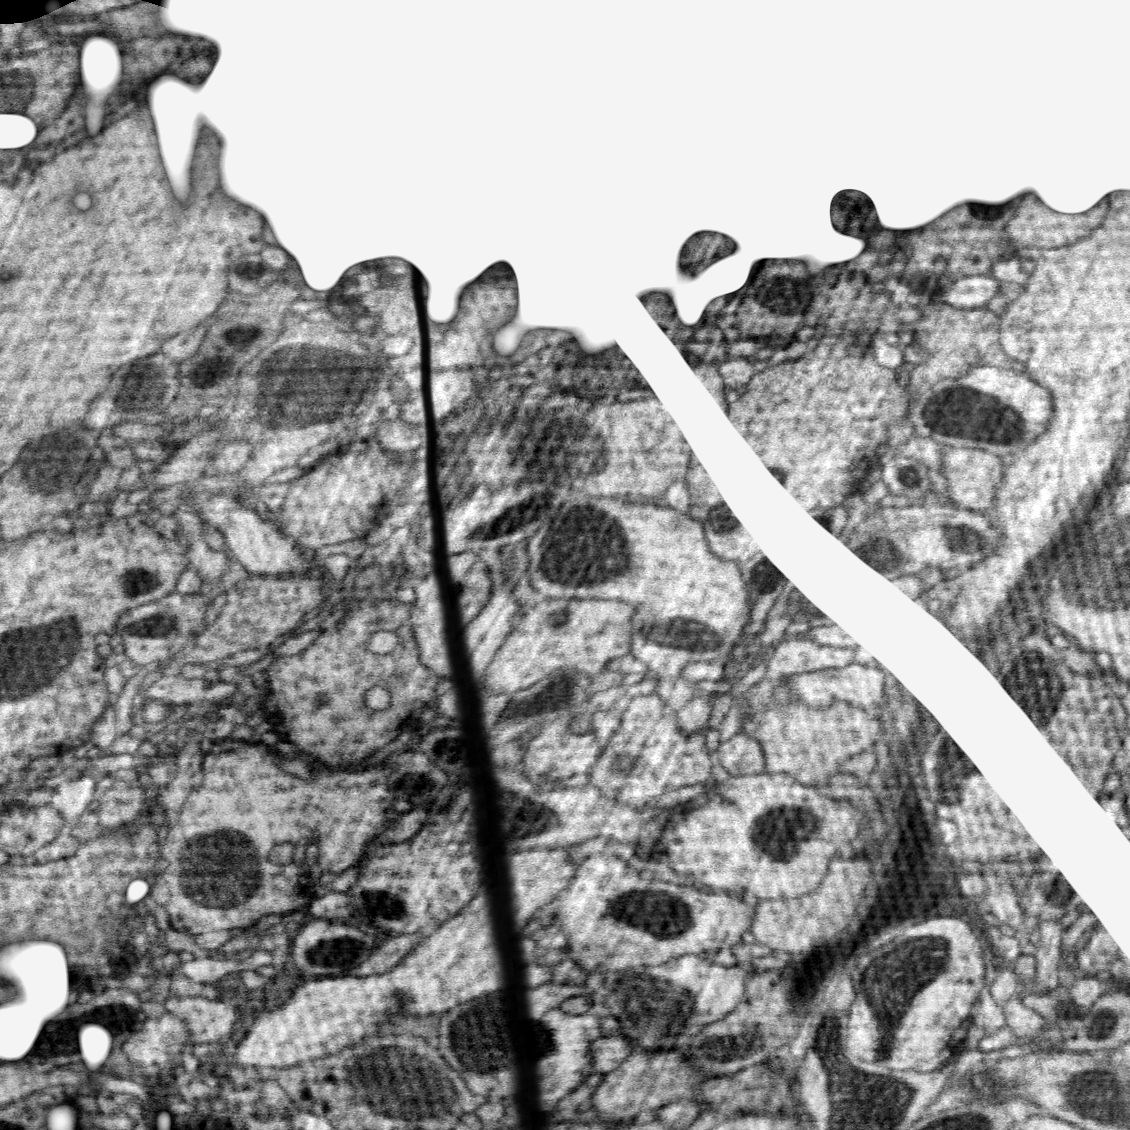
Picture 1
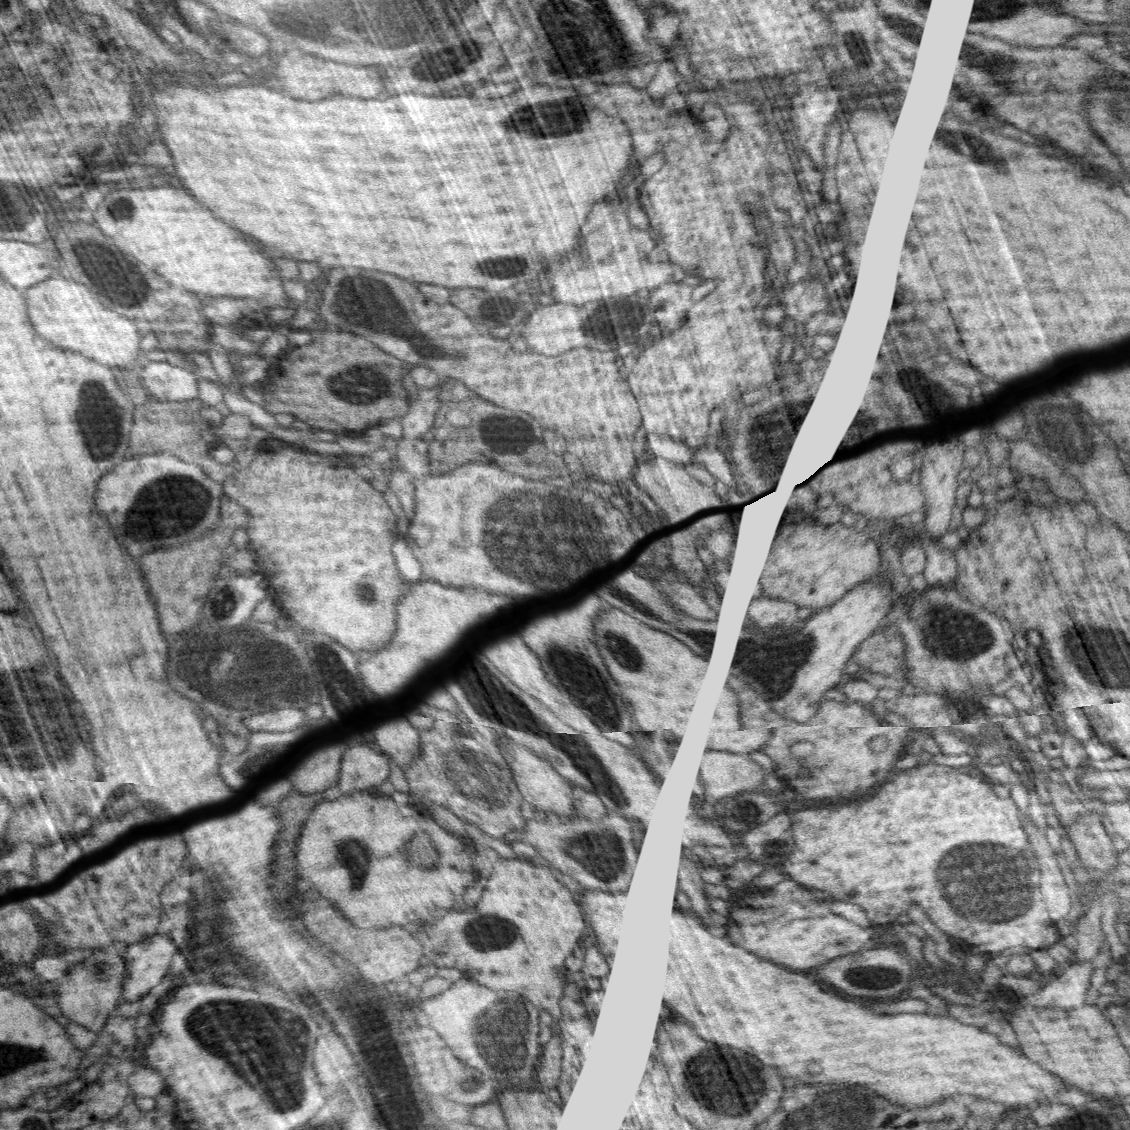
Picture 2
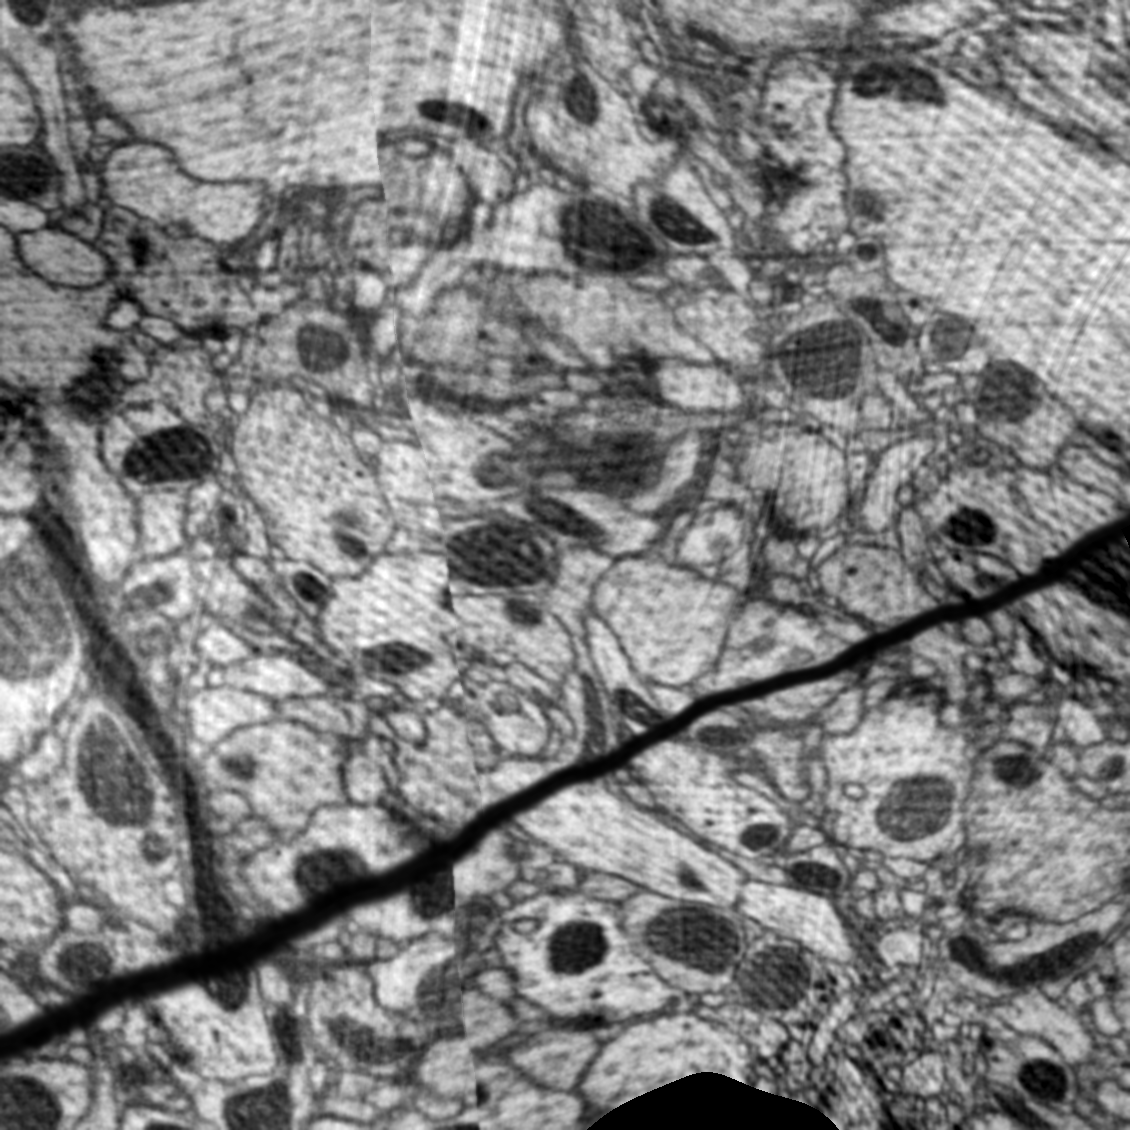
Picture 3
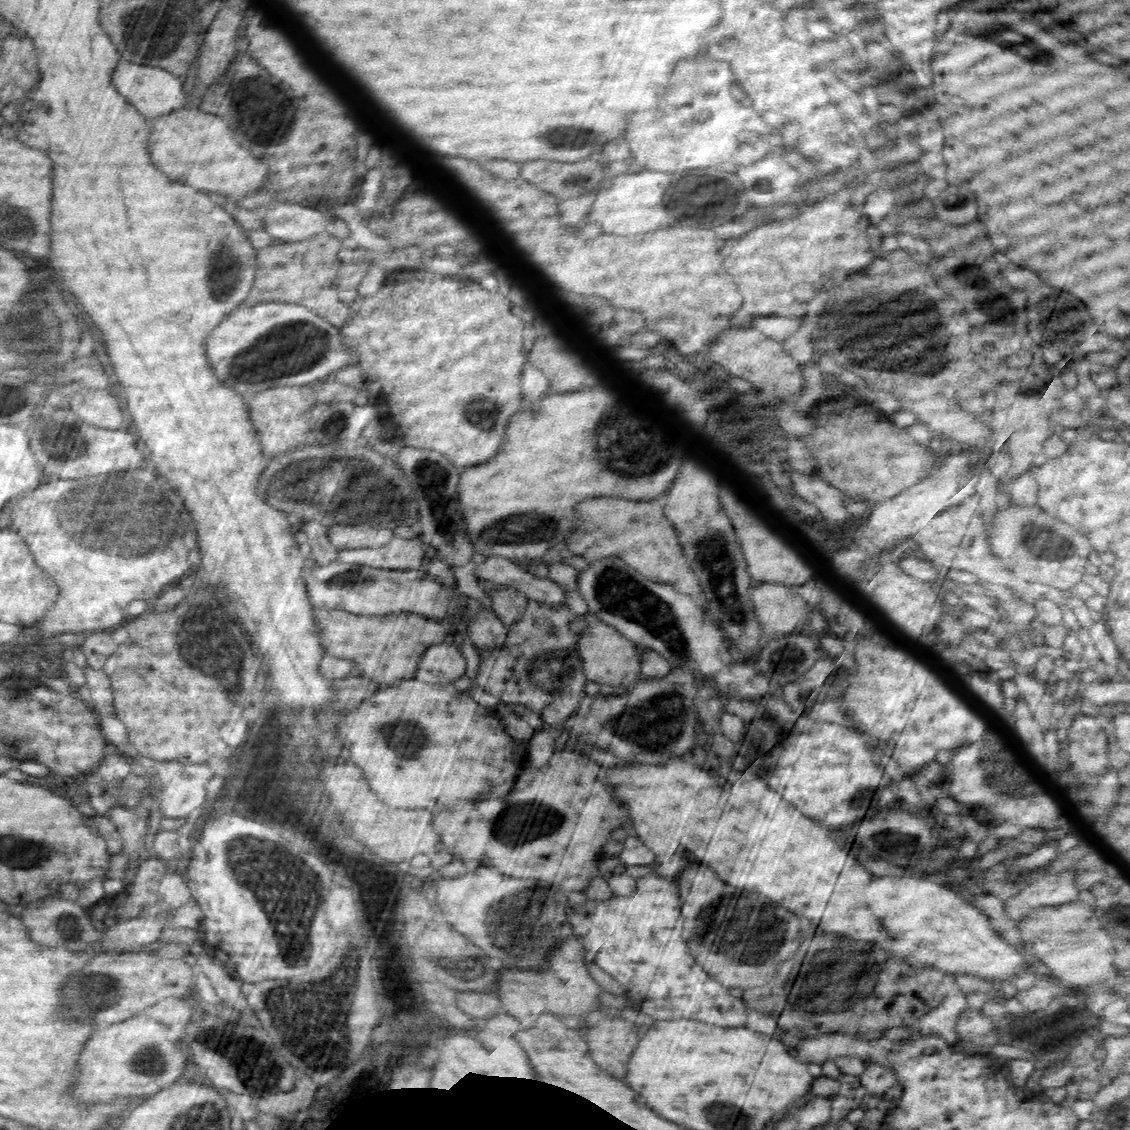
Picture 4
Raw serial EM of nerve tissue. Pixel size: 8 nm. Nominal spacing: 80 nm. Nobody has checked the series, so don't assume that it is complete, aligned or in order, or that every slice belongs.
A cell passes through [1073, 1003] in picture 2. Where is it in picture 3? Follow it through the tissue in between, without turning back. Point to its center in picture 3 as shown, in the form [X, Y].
[907, 946]

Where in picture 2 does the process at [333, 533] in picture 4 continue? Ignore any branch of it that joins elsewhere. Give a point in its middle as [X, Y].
[274, 721]

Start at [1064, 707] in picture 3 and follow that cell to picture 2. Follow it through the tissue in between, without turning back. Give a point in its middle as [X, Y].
[1129, 826]

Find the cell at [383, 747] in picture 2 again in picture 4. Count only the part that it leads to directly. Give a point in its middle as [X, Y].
[485, 631]

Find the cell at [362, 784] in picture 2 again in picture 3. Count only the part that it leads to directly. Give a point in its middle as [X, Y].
[365, 781]

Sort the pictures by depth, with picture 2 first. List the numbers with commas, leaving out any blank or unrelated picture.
2, 4, 1, 3

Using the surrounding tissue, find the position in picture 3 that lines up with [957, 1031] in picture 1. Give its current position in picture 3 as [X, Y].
[170, 1036]

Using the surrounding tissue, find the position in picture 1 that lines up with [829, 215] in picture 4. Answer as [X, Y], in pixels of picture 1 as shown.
[374, 279]

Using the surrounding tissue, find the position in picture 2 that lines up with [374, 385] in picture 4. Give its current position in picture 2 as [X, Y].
[256, 550]

